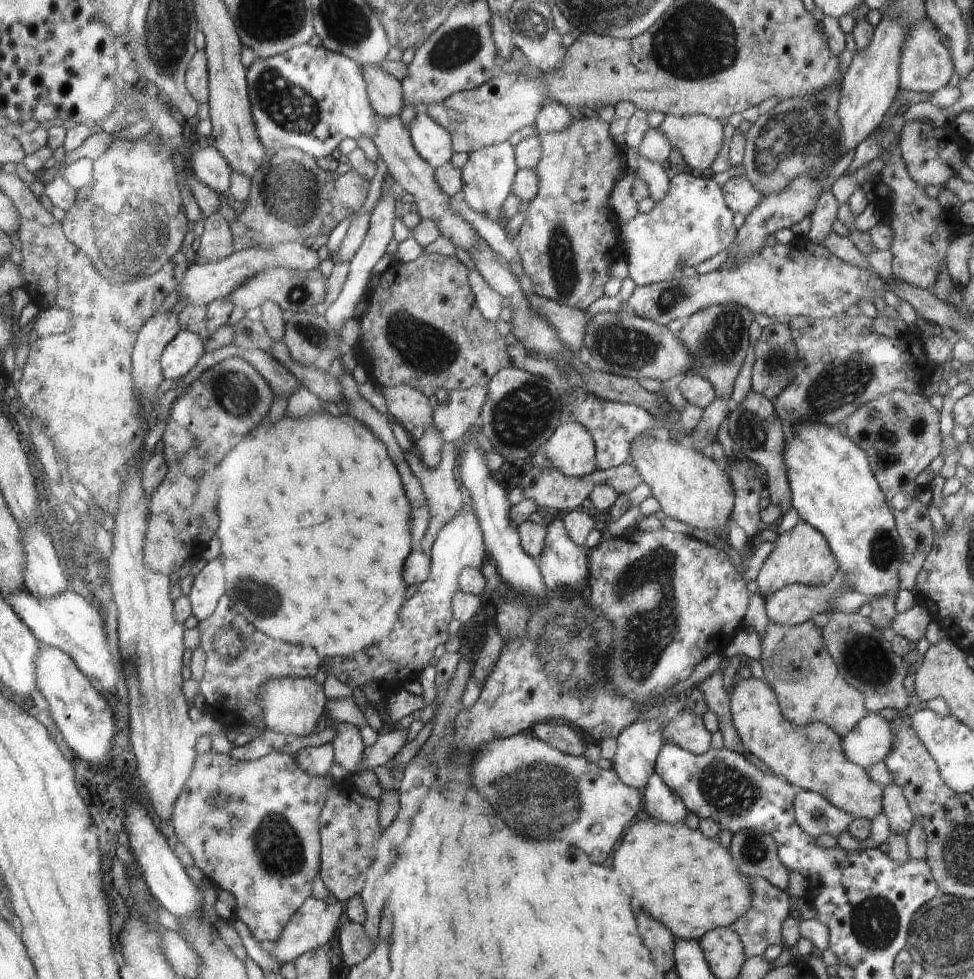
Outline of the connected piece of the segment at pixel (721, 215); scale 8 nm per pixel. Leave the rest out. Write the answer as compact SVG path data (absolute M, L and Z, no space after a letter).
M682 173L674 176L669 182L668 196L656 202L656 206L650 210L650 213L638 213L628 223L622 224L623 242L629 241L625 260L629 278L636 284L636 287L681 278L684 268L696 267L736 242L738 230L734 228L734 214L726 204L724 190L714 183L714 179Z

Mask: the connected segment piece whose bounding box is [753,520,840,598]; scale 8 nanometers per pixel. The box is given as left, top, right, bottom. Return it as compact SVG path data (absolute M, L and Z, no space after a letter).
M799 521L792 530L780 534L775 541L775 548L770 552L760 573L753 583L753 589L768 598L786 585L826 586L840 572L837 558L829 548L828 540L808 522Z

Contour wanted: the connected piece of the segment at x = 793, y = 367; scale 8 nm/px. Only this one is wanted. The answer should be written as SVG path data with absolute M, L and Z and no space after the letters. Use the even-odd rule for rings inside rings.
M772 321L771 324L762 328L762 334L754 345L754 355L751 391L762 394L769 401L779 397L797 376L797 364L801 360L792 328L778 321Z

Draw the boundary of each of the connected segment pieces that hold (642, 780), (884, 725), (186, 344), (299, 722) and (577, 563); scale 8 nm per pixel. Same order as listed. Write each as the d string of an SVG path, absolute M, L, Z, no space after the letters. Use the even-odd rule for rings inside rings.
M644 720L634 722L618 738L618 751L613 758L613 770L626 786L644 789L648 778L655 774L655 763L664 744L664 722Z
M868 712L853 732L842 740L846 758L868 769L889 756L895 745L895 731L880 712Z
M182 331L163 355L163 367L168 379L185 379L200 364L206 353L206 339L191 331Z
M272 678L262 686L259 699L267 730L298 737L314 734L312 732L316 731L320 717L329 704L327 688L310 678Z
M552 520L548 526L548 536L540 560L536 560L551 593L561 593L562 589L582 589L589 574L588 550L576 546L563 521Z

